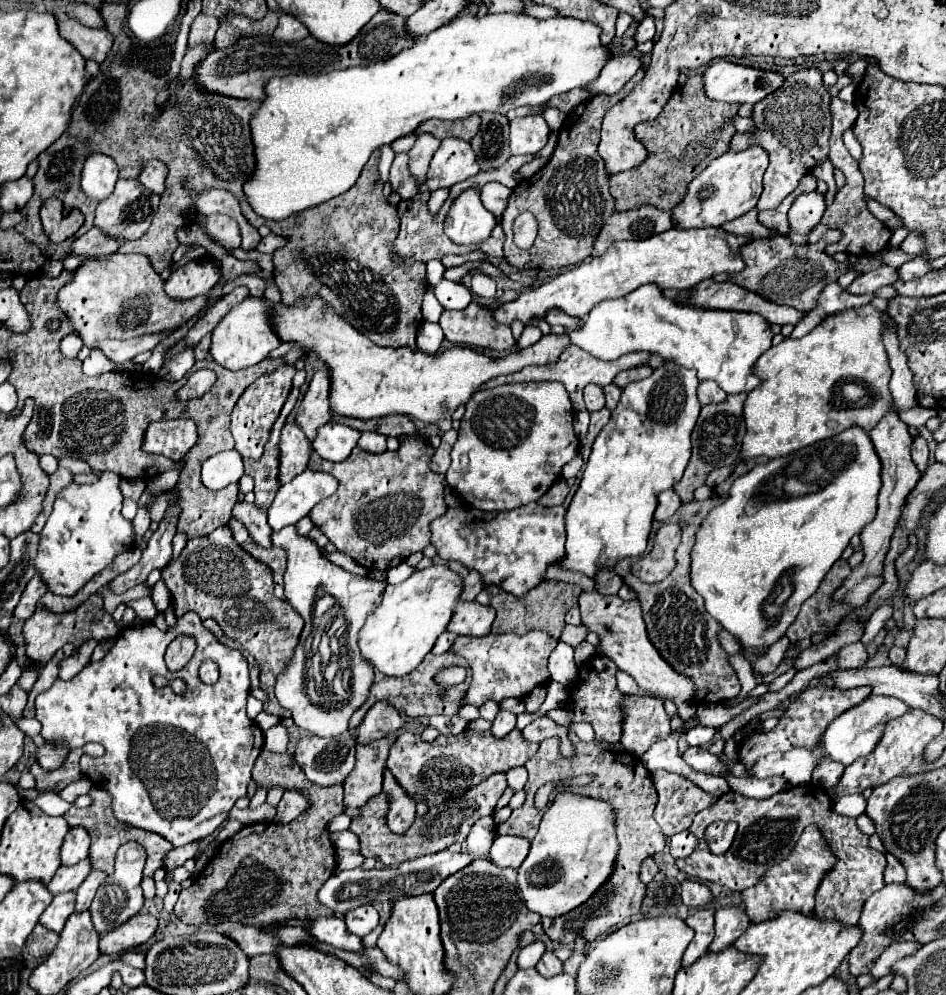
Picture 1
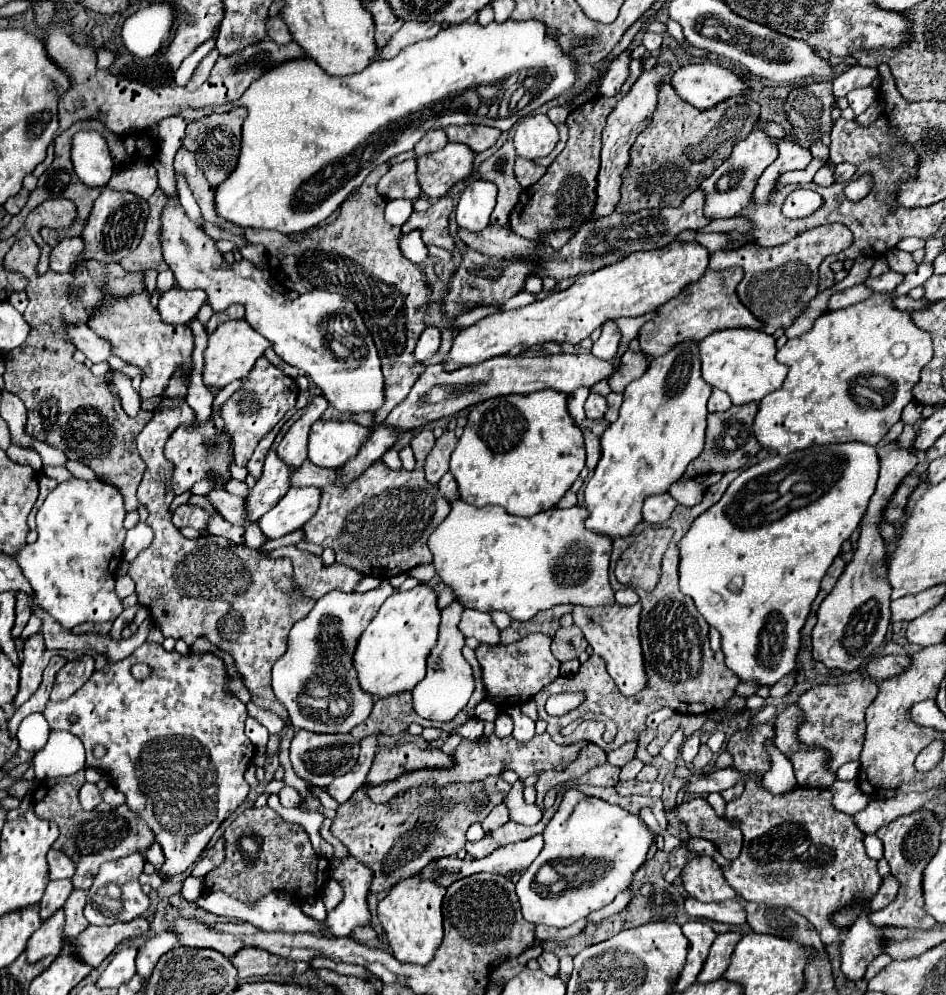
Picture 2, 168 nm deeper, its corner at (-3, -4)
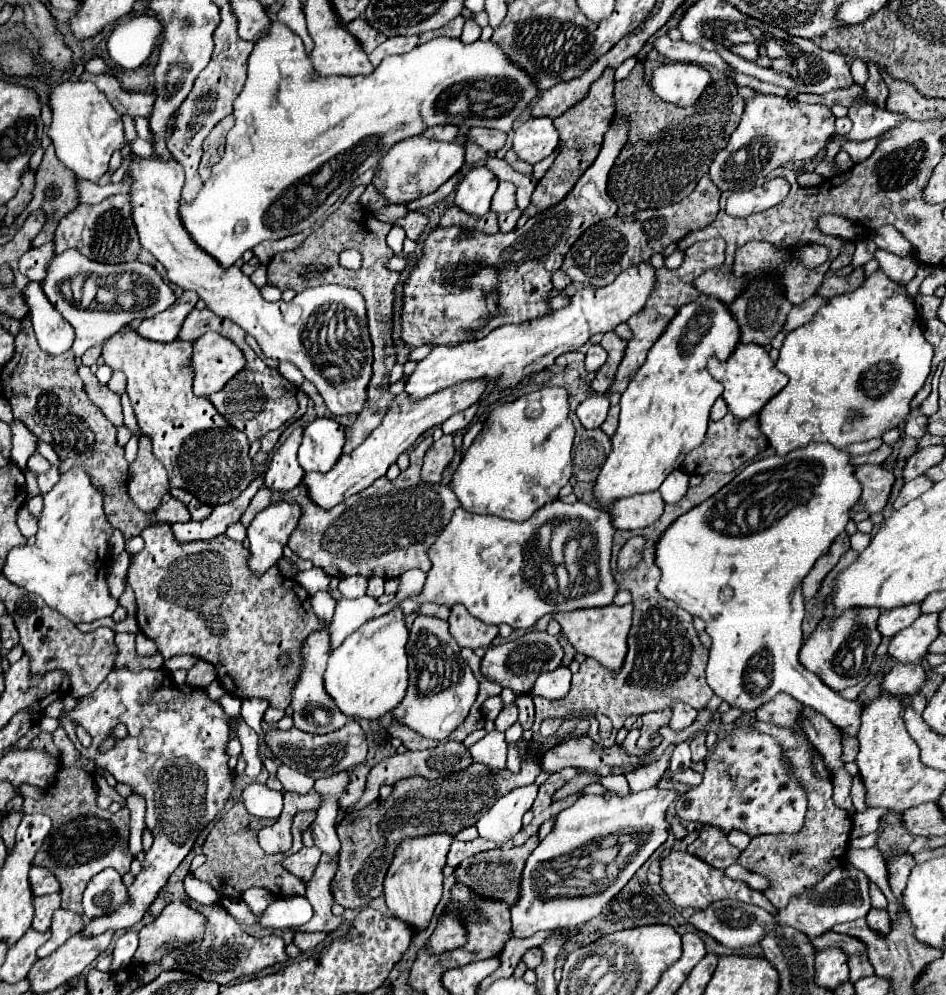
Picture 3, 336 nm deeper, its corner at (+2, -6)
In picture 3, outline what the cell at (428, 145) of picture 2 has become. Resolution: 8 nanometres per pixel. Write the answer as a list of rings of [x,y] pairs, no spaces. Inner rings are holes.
[[[438,125],[438,127],[426,129],[422,135],[428,137],[428,139],[434,139],[434,141],[456,141],[458,127],[454,127],[454,125]]]

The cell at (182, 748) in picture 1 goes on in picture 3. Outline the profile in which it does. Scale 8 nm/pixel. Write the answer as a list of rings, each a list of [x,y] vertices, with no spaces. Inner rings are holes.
[[[120,667],[92,695],[78,699],[78,705],[70,713],[62,713],[60,727],[66,729],[70,741],[86,759],[92,759],[98,767],[106,767],[118,783],[128,785],[132,793],[146,801],[146,829],[152,831],[154,843],[142,861],[142,871],[128,889],[130,901],[112,915],[92,919],[84,927],[84,933],[98,935],[106,929],[134,927],[168,877],[192,851],[202,829],[216,819],[234,791],[234,771],[228,767],[230,755],[226,753],[230,733],[234,731],[232,719],[208,697],[206,689],[192,687],[188,693],[178,689],[164,667],[136,673]],[[74,721],[90,733],[90,747],[82,747],[78,741]],[[118,723],[128,727],[128,735],[116,739],[112,749],[100,751],[100,745],[112,739],[112,729]]]

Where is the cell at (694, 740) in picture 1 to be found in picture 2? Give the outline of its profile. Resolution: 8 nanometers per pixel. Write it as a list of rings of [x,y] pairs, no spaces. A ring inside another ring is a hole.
[[[691,735],[691,737],[687,737],[685,743],[681,745],[681,759],[683,759],[685,763],[691,763],[691,761],[695,759],[697,751],[699,751],[699,735]]]

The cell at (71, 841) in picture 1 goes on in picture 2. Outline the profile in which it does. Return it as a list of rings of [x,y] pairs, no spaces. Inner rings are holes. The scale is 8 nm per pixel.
[[[51,849],[47,853],[47,865],[49,865],[49,879],[71,879],[73,877],[73,861],[65,857],[65,853]]]

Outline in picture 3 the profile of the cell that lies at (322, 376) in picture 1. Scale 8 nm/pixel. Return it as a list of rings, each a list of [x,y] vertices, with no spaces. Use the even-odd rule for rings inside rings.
[[[296,427],[290,433],[290,437],[272,453],[268,471],[264,475],[266,487],[274,491],[288,491],[288,489],[294,489],[302,481],[304,469],[300,467],[296,459],[296,451],[300,447],[302,433],[304,433],[304,427]]]

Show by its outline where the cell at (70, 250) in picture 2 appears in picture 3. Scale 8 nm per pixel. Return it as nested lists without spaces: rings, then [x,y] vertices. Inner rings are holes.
[[[46,243],[42,247],[32,247],[28,253],[22,255],[20,259],[20,271],[30,279],[30,281],[42,281],[44,271],[48,271],[48,263],[56,257],[56,251],[52,243]]]

